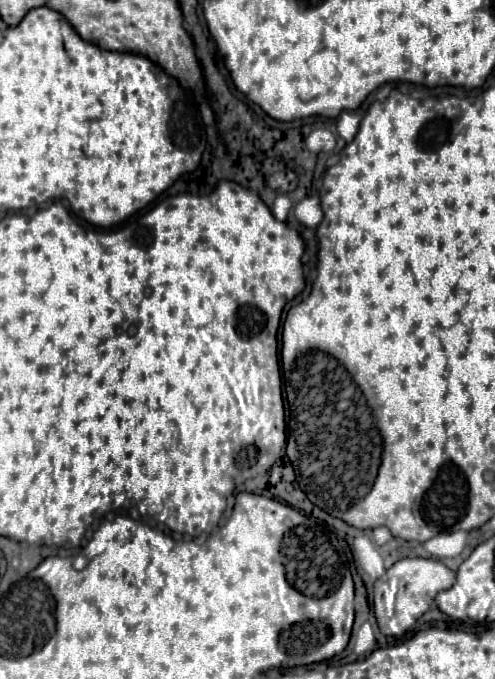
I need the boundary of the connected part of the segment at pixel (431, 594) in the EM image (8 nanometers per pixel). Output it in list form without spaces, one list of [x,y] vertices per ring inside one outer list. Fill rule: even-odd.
[[[403,558],[395,562],[385,572],[385,576],[379,579],[373,579],[371,576],[362,577],[367,594],[371,598],[372,611],[379,624],[379,630],[385,636],[391,637],[403,636],[427,612],[437,592],[447,590],[455,584],[455,572],[439,560],[429,558]]]

